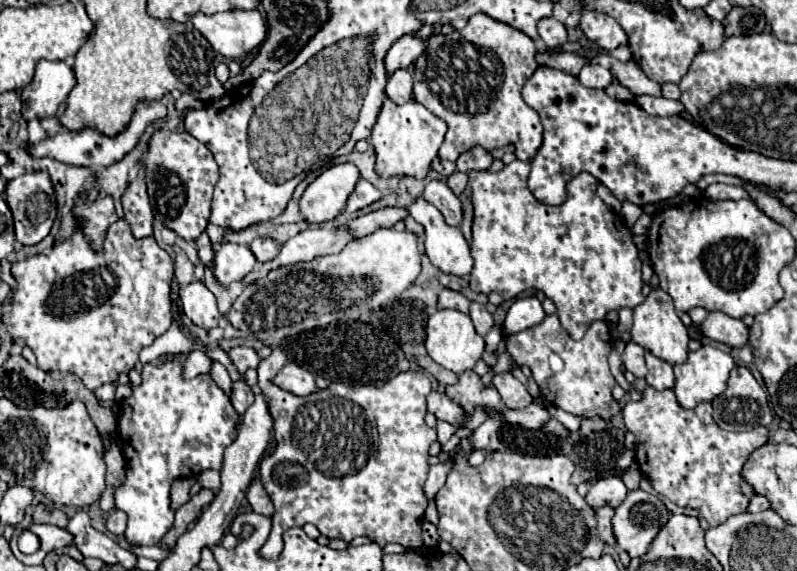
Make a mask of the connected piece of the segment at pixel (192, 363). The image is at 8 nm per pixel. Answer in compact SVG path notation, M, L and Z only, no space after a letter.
M190 352L182 362L182 376L196 378L198 374L208 374L210 364L212 364L212 358L208 358L204 352Z

